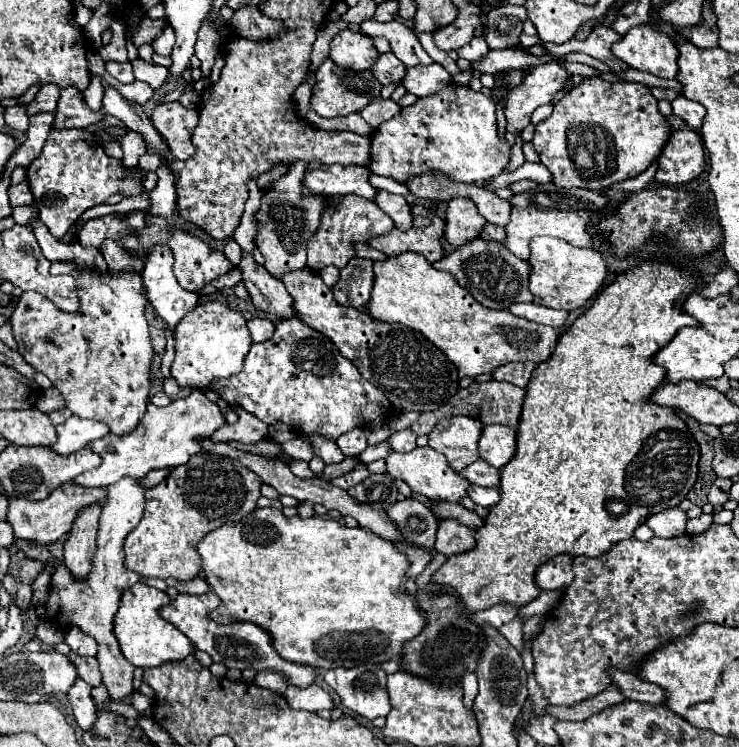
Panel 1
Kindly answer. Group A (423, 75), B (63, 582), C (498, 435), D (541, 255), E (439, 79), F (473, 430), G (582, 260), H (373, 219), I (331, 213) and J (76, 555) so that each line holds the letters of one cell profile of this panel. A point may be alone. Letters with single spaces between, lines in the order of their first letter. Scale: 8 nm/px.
A E
B
C
D G
F
H I
J

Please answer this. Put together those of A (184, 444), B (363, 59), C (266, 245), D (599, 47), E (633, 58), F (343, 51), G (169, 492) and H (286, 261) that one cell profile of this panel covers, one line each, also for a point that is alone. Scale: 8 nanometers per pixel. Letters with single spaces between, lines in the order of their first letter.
A
B F
C H
D
E
G

